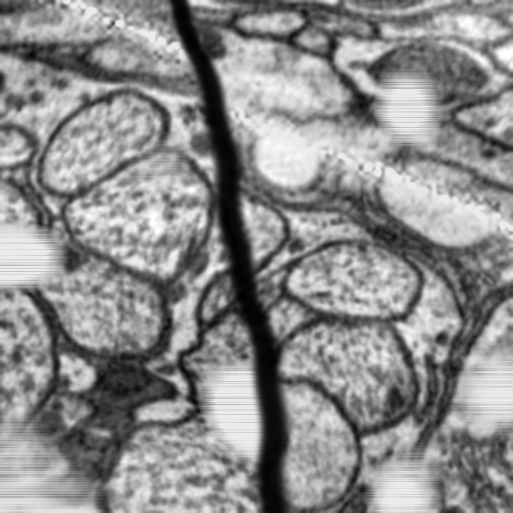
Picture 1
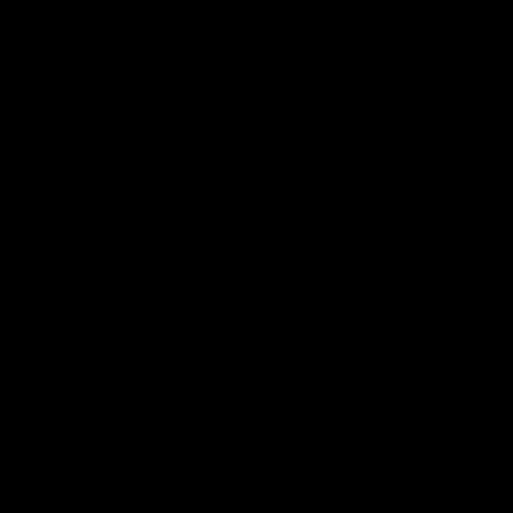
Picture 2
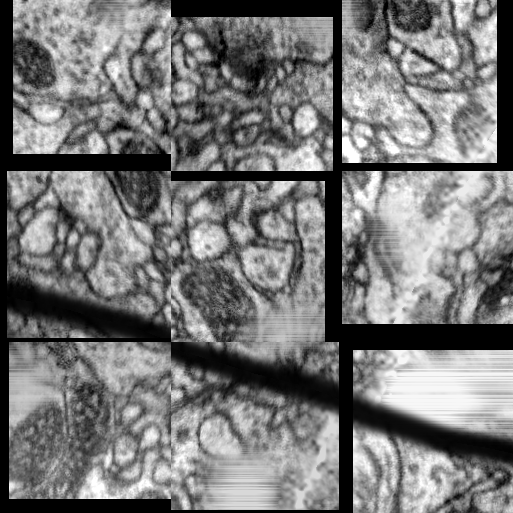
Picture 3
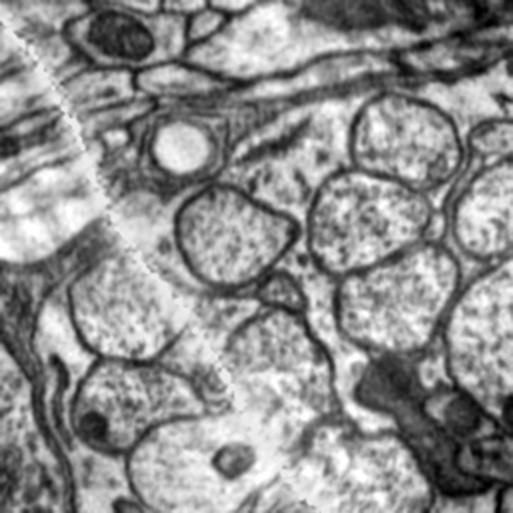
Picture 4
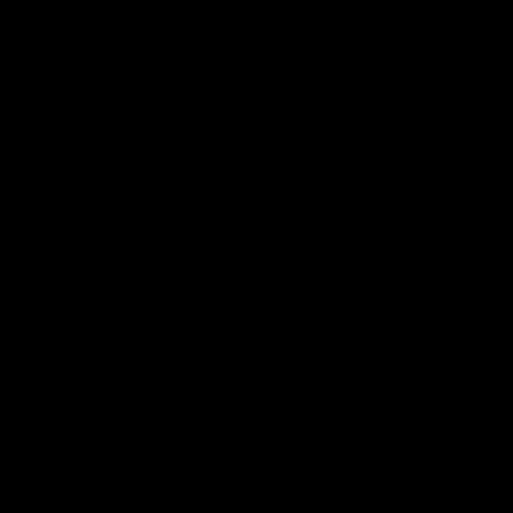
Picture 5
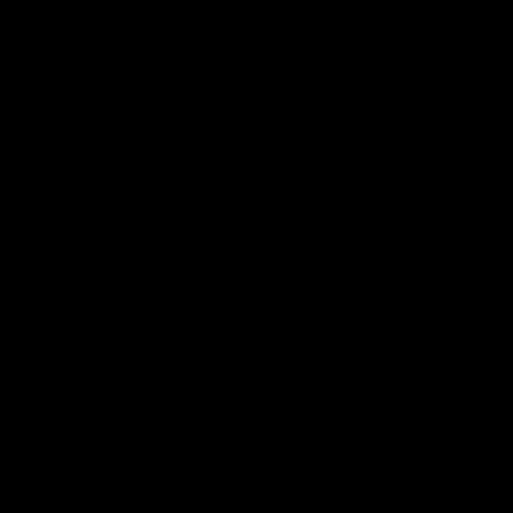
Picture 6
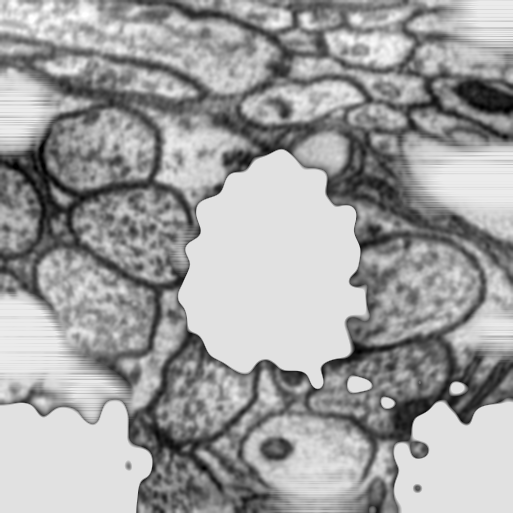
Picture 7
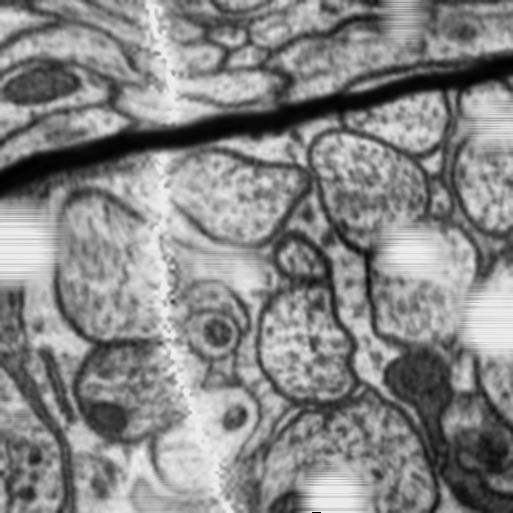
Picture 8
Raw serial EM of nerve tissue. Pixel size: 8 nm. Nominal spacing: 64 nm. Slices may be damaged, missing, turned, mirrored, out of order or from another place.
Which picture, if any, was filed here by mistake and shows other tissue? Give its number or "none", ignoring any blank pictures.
3

